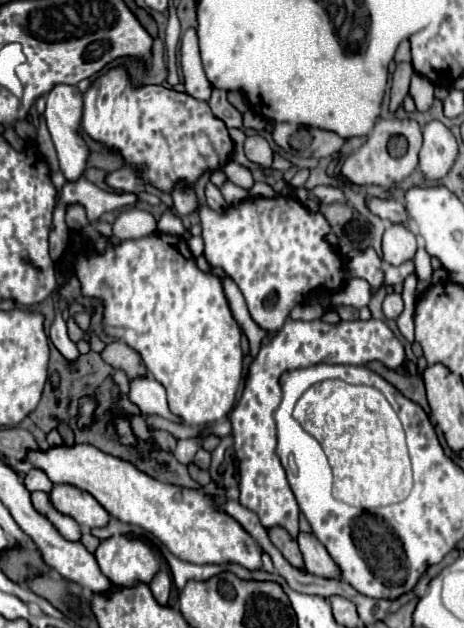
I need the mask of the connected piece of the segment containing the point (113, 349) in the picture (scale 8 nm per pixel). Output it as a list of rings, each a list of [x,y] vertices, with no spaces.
[[[112,341],[112,343],[108,343],[100,355],[112,367],[124,369],[130,379],[146,373],[144,365],[140,361],[140,355],[132,347],[128,347],[124,341]]]

